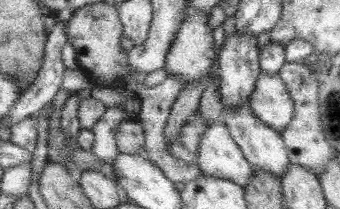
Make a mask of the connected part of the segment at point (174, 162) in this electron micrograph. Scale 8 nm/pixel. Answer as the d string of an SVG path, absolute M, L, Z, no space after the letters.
M179 73L167 74L165 80L159 85L148 88L136 83L135 75L127 75L126 90L133 91L141 99L141 110L138 114L138 118L141 120L145 131L145 149L147 150L147 157L152 160L162 171L165 172L174 183L178 181L184 184L189 181L198 179L203 174L203 171L199 168L198 164L191 164L183 162L176 156L171 154L169 150L169 141L165 132L168 120L171 114L171 109L174 103L178 100L180 93L185 89L183 77Z

